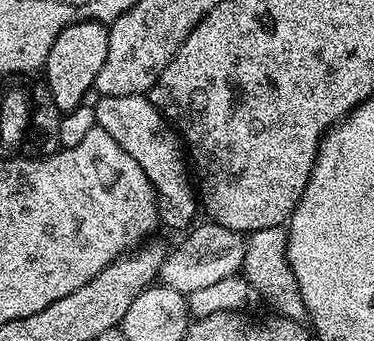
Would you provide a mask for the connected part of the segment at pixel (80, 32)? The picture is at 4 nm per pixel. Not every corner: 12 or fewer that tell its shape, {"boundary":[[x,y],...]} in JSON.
{"boundary":[[73,22],[55,40],[44,85],[62,112],[96,87],[109,26]]}

